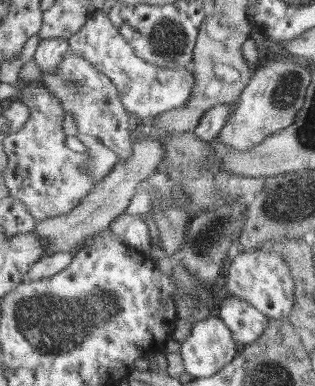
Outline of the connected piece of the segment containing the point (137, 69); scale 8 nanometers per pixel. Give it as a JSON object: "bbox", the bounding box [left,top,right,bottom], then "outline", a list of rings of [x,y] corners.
{"bbox":[70,16,196,121],"outline":[[[89,16],[83,31],[80,31],[70,39],[70,47],[74,51],[73,54],[76,53],[80,57],[89,59],[101,73],[104,73],[107,77],[111,78],[111,81],[116,83],[119,87],[121,102],[125,104],[127,112],[132,114],[135,120],[143,121],[152,116],[158,117],[167,111],[185,106],[193,98],[193,87],[196,84],[193,65],[189,65],[188,68],[183,66],[163,67],[145,61],[142,57],[138,56],[129,42],[125,42],[125,38],[118,31],[117,25],[110,23],[105,16]]]}

